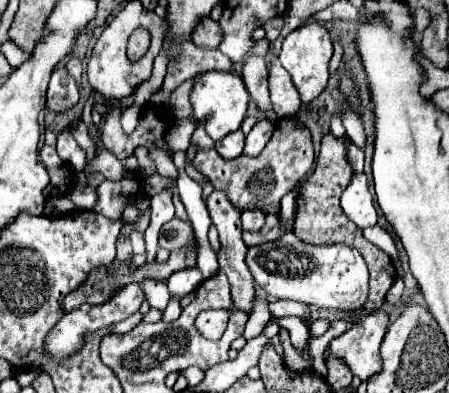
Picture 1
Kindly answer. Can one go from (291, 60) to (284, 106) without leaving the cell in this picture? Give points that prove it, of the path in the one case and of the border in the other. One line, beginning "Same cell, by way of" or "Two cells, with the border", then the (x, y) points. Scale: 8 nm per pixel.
Two cells, with the border (278, 57), (285, 71), (291, 76), (303, 106)

